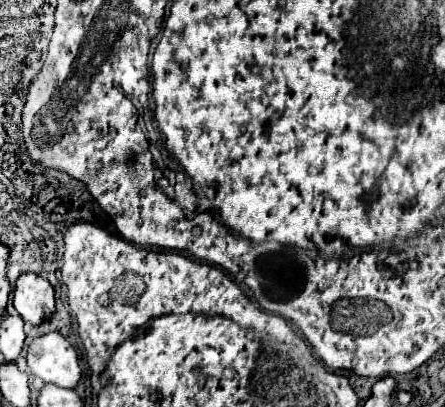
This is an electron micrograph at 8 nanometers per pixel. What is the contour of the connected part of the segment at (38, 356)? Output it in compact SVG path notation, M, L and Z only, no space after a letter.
M56 331L36 337L26 355L28 371L44 383L74 389L80 381L80 365L74 347Z

